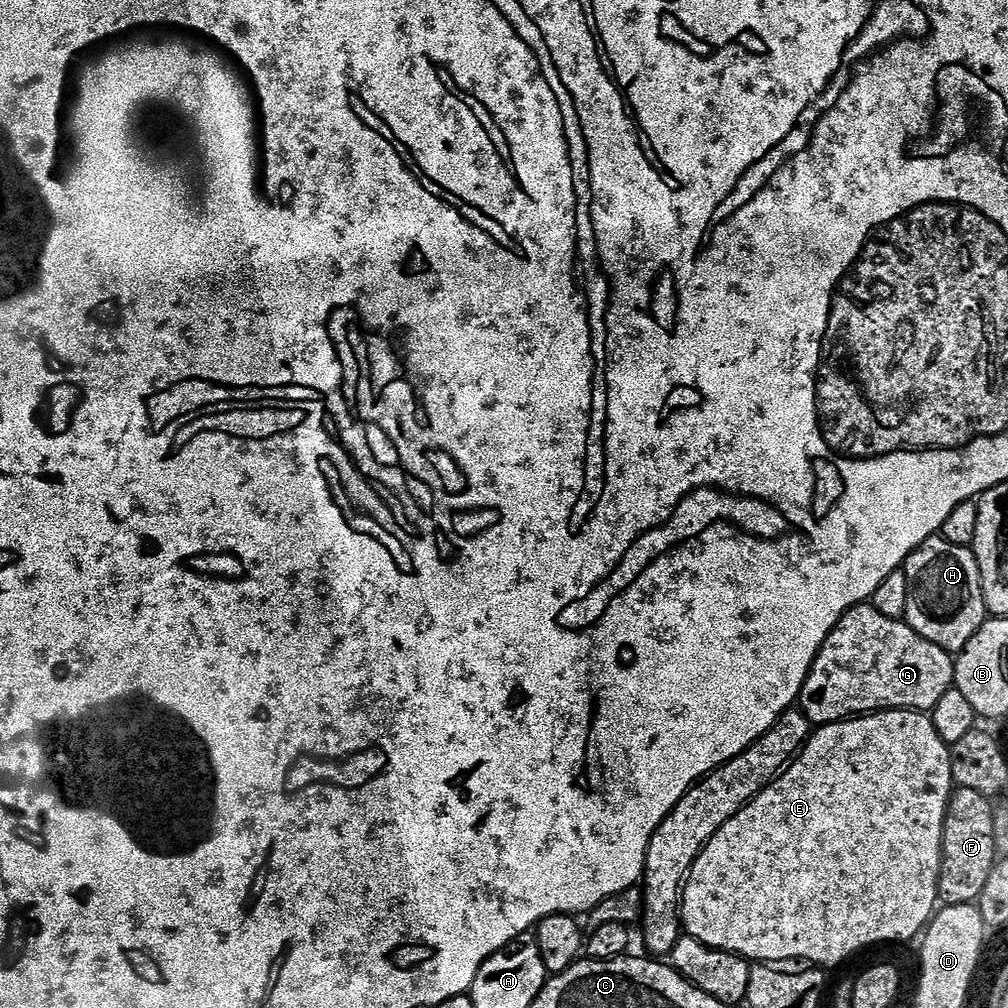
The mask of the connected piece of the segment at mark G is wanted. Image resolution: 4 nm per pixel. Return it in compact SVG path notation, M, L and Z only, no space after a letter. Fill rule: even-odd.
M865 602L851 608L820 647L820 653L814 658L810 674L800 691L798 707L813 726L836 724L839 720L885 710L911 710L928 714L934 706L938 706L938 698L954 687L955 679L953 653L922 638L922 634L914 631L904 620L886 618L886 614L878 614L871 603Z

